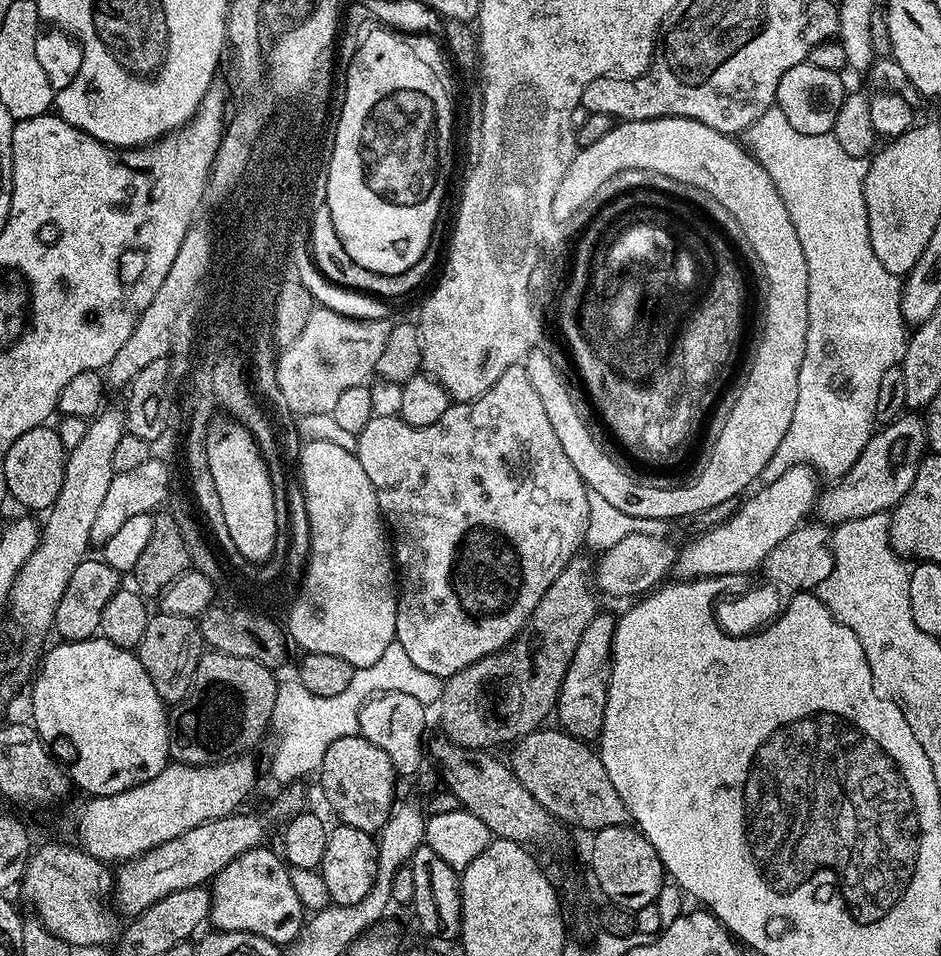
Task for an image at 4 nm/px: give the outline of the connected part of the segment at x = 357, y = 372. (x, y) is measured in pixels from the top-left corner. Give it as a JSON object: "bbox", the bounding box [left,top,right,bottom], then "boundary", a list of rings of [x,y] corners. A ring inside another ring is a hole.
{"bbox":[276,307,392,417],"boundary":[[[324,307],[313,309],[305,329],[277,357],[276,374],[283,405],[299,417],[331,413],[344,391],[363,385],[375,373],[392,325],[386,318],[358,320]]]}

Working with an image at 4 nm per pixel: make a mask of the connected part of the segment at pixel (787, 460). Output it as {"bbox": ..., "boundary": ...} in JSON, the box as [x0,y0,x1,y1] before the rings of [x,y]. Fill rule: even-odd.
{"bbox":[746,106,910,484],"boundary":[[[775,106],[768,108],[766,114],[762,114],[762,118],[758,118],[749,126],[746,133],[746,147],[751,152],[752,157],[760,163],[762,170],[766,170],[766,174],[770,174],[770,182],[774,182],[774,186],[782,198],[782,202],[786,206],[786,214],[790,214],[790,222],[794,222],[794,230],[798,234],[798,243],[802,246],[802,254],[806,254],[806,270],[808,271],[808,329],[806,330],[806,354],[802,358],[802,370],[798,370],[798,403],[794,405],[794,419],[790,422],[790,430],[786,430],[778,450],[774,450],[774,458],[770,458],[770,462],[766,462],[762,480],[764,484],[774,482],[779,476],[786,474],[788,468],[793,468],[796,464],[808,465],[821,477],[839,478],[848,473],[850,466],[854,466],[854,462],[862,454],[866,442],[874,434],[874,429],[878,424],[875,406],[877,405],[878,390],[881,389],[882,377],[885,376],[886,370],[899,365],[900,361],[903,360],[910,335],[909,329],[904,323],[904,315],[900,305],[901,277],[890,273],[885,266],[878,262],[878,257],[874,254],[874,249],[870,244],[866,198],[863,197],[863,184],[866,182],[869,161],[859,156],[846,154],[846,150],[842,150],[842,146],[838,146],[838,142],[830,134],[826,136],[798,134],[798,130],[794,130],[794,126],[790,126],[786,114],[782,114],[782,110]]]}

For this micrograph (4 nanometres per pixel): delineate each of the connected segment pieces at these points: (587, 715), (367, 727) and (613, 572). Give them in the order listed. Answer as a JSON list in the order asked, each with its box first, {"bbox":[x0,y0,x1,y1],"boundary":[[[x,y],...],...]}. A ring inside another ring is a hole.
[{"bbox":[554,610,616,741],"boundary":[[[604,610],[597,611],[596,617],[590,626],[586,626],[586,631],[578,642],[578,650],[574,650],[574,658],[570,658],[566,678],[562,678],[554,716],[555,719],[560,719],[559,727],[575,740],[599,741],[600,733],[604,730],[604,711],[608,701],[608,687],[612,681],[612,643],[616,622],[615,615],[611,616]]]},{"bbox":[359,692,426,777],"boundary":[[[384,692],[371,696],[361,707],[359,735],[374,742],[378,750],[383,750],[401,777],[412,776],[419,770],[424,756],[426,760],[424,713],[424,704],[408,694]]]},{"bbox":[594,534,678,598],"boundary":[[[630,534],[630,538],[614,542],[612,548],[603,549],[599,553],[600,561],[597,559],[594,564],[594,583],[597,589],[601,593],[609,592],[612,596],[631,598],[653,591],[665,579],[663,576],[675,569],[678,548],[670,541],[668,536]]]}]

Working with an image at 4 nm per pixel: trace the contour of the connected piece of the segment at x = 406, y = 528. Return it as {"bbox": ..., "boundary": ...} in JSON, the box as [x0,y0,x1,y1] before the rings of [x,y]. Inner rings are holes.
{"bbox":[355,363,590,678],"boundary":[[[523,363],[510,366],[486,394],[477,400],[466,400],[453,403],[430,426],[415,428],[405,420],[392,416],[373,415],[368,425],[357,435],[355,450],[358,462],[362,462],[362,470],[366,470],[366,478],[370,478],[370,486],[374,486],[380,515],[390,533],[390,551],[394,557],[394,568],[398,573],[398,595],[396,605],[396,639],[406,650],[407,657],[420,670],[426,670],[441,678],[458,674],[466,666],[478,662],[483,656],[489,656],[508,647],[513,640],[521,635],[532,612],[538,606],[542,594],[558,578],[565,564],[577,555],[578,549],[584,544],[586,526],[590,518],[590,502],[586,502],[588,489],[585,488],[578,470],[566,458],[562,445],[554,434],[554,426],[550,426],[550,418],[542,407],[538,393],[530,382],[530,374],[526,374]]]}

